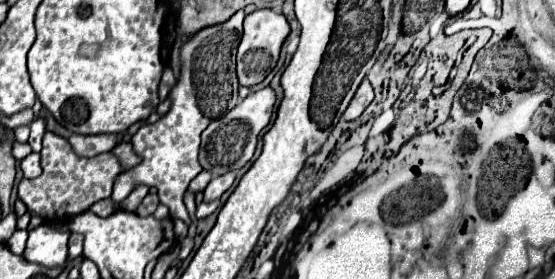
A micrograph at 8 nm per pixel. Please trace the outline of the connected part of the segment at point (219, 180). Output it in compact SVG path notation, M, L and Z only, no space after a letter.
M228 172L228 174L224 174L224 176L212 178L210 184L208 184L206 190L204 190L204 200L206 200L206 202L212 202L212 200L220 198L220 196L234 184L234 178L236 178L234 172Z

